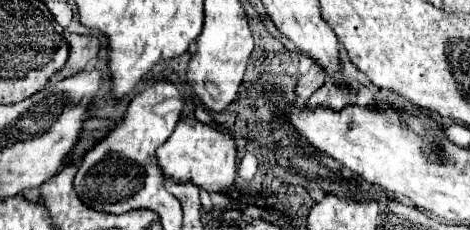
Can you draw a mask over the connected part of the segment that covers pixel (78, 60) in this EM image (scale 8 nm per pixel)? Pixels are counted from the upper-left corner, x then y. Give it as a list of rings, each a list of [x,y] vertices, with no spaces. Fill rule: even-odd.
[[[67,33],[67,43],[69,43],[69,59],[63,65],[63,69],[53,75],[53,79],[77,75],[79,71],[83,71],[87,61],[91,61],[99,53],[99,39],[97,37]]]

